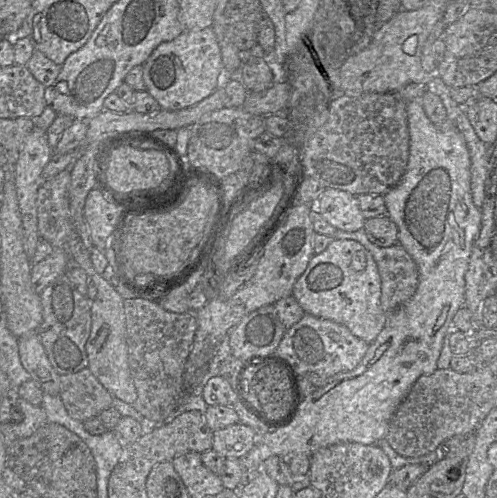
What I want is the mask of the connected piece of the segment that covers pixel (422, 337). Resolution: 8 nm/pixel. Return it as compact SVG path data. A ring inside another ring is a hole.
M420 100L407 101L407 121L410 136L409 160L399 183L387 192L384 197L387 208L387 216L397 225L398 243L401 244L408 254L412 257L418 268L419 282L415 294L399 305L394 311L389 313L386 324L376 339L370 343L369 348L361 362L352 370L339 373L328 380L325 386L316 388L316 390L302 401L294 420L287 426L270 430L263 436L257 436L257 441L252 449L243 457L237 458L241 461L248 472L248 481L252 476L259 474L263 470L263 463L271 456L289 458L296 454L312 455L316 451L343 442L353 442L363 445L373 445L378 440L385 438L388 432L389 422L397 410L398 406L408 395L411 387L422 375L430 375L437 370L437 361L439 359L444 339L453 328L453 317L457 310L465 303L465 273L468 268L472 247L479 236L481 229L481 209L476 207L471 194L471 160L465 139L461 132L455 127L454 123L447 119L441 126L435 126L427 117Z

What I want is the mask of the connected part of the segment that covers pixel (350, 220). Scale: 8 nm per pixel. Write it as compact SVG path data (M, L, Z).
M326 188L316 202L316 210L337 230L355 232L364 229L366 219L359 201L346 191Z

